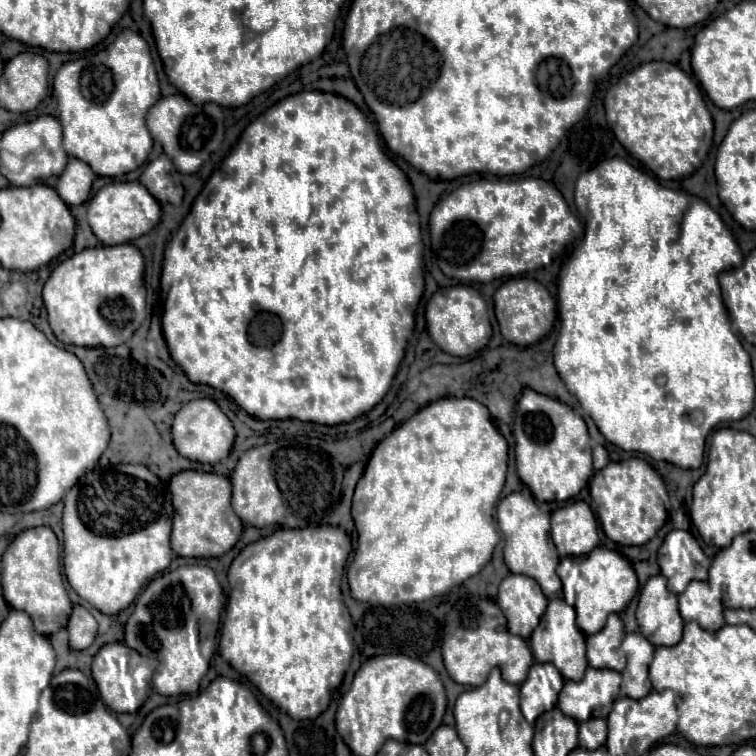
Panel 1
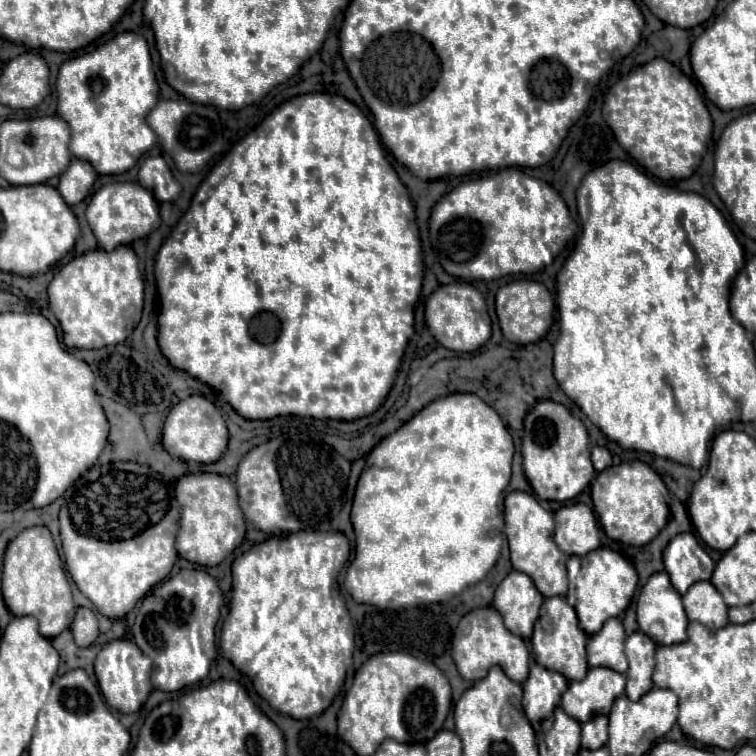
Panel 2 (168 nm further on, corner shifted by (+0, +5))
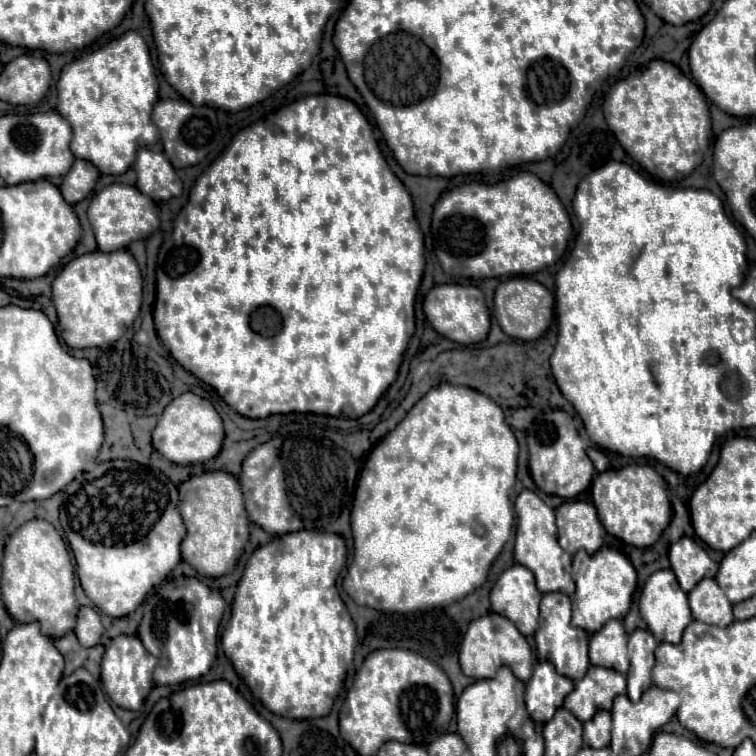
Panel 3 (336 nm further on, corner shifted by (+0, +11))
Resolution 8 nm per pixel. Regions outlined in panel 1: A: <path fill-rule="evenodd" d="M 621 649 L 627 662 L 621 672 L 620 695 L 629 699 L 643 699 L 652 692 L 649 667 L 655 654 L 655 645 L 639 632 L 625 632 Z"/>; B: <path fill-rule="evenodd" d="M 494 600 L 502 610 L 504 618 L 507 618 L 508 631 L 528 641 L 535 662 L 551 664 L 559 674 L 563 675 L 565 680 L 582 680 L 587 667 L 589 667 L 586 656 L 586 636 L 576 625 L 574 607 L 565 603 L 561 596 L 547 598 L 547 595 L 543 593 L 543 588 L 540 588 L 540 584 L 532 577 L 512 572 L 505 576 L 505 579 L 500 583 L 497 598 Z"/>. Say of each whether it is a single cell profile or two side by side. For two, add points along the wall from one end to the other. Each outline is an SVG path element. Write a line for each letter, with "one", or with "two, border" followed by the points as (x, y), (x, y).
A: one
B: two, border (550, 599), (546, 612), (539, 619), (528, 640)

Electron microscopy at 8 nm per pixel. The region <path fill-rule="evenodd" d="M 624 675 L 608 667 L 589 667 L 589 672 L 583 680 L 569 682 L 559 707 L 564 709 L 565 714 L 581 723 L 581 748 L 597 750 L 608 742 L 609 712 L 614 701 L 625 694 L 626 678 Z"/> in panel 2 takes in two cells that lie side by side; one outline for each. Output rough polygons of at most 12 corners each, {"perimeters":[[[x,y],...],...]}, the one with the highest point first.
{"perimeters":[[[589,667],[559,707],[585,724],[609,715],[626,678]],[[609,715],[581,724],[581,748],[597,750],[609,738]]]}

